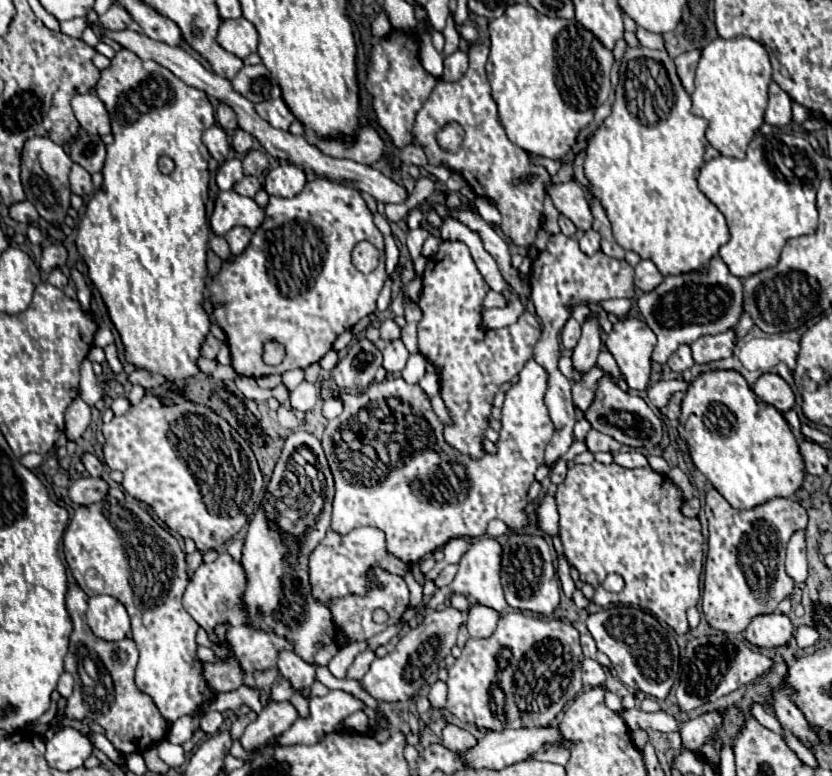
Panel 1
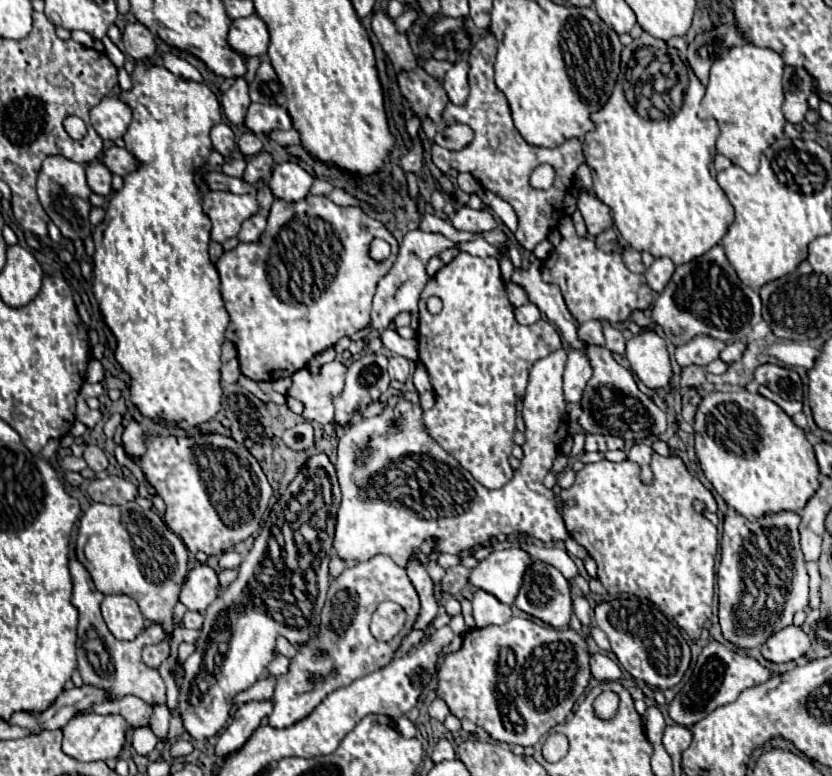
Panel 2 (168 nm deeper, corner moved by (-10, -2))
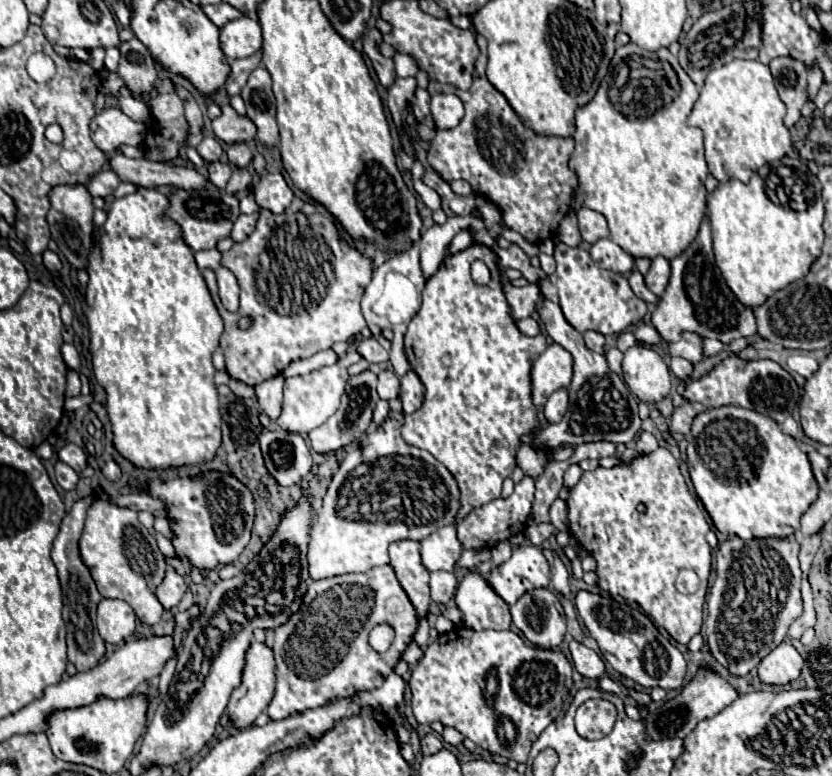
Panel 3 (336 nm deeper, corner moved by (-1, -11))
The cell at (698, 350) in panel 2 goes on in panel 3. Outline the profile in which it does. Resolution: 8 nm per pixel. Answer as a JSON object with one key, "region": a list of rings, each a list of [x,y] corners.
{"region":[[[683,332],[681,340],[669,344],[671,356],[681,356],[689,362],[699,362],[703,358],[703,338],[695,332]]]}

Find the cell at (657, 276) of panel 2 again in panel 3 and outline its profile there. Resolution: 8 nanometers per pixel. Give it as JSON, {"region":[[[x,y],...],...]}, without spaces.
{"region":[[[657,256],[657,258],[653,258],[651,268],[649,268],[647,276],[645,276],[645,284],[647,284],[647,288],[649,288],[653,294],[661,296],[661,294],[665,292],[665,288],[667,288],[669,276],[671,276],[669,260],[663,258],[663,256]]]}

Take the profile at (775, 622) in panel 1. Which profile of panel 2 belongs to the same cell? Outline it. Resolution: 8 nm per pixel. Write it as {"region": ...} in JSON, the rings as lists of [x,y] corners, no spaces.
{"region":[[[788,625],[776,631],[774,635],[770,635],[760,651],[768,661],[786,663],[786,661],[802,657],[808,649],[810,649],[808,635],[800,627]]]}

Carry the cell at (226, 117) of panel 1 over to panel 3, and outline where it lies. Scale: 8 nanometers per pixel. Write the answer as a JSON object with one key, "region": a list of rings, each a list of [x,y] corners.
{"region":[[[255,52],[253,56],[247,56],[241,60],[229,60],[229,66],[231,66],[231,74],[225,82],[225,88],[227,88],[229,96],[235,96],[241,92],[249,74],[261,66],[261,52]]]}

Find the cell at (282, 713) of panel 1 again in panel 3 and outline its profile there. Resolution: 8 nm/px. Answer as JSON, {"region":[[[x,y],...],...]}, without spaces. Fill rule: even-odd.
{"region":[[[389,564],[375,566],[363,574],[343,574],[311,582],[307,586],[307,594],[303,596],[301,608],[295,614],[291,614],[285,624],[275,628],[273,652],[277,660],[277,688],[273,700],[267,706],[269,718],[283,720],[295,712],[323,706],[327,700],[345,698],[351,696],[353,692],[379,688],[385,682],[385,678],[393,672],[403,650],[413,640],[417,624],[419,624],[417,612],[409,596],[405,594],[403,586],[399,584],[395,570]],[[377,624],[389,624],[395,630],[395,638],[387,652],[375,652],[369,646],[369,632]],[[295,670],[307,670],[307,678],[297,676]]]}

